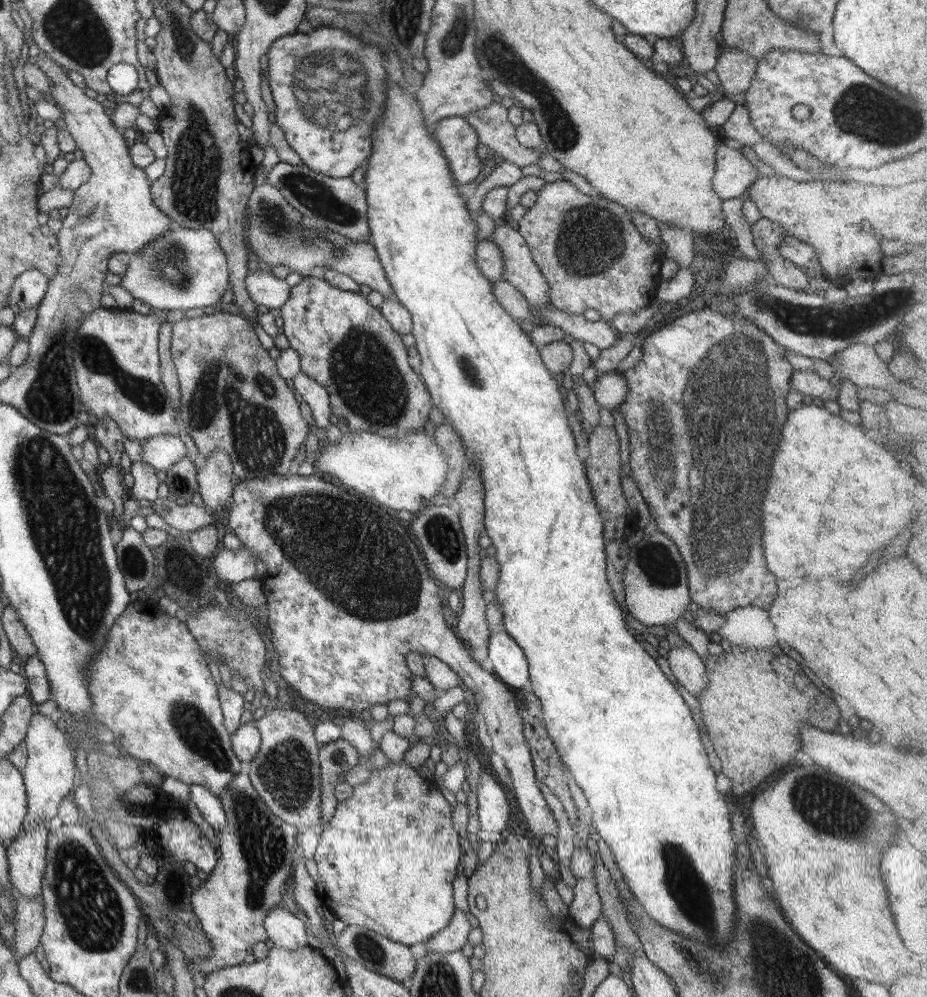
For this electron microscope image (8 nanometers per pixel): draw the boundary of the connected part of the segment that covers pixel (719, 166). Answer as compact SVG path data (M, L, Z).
M717 144L714 175L711 182L712 191L721 200L741 196L757 177L756 168L741 155L736 145Z

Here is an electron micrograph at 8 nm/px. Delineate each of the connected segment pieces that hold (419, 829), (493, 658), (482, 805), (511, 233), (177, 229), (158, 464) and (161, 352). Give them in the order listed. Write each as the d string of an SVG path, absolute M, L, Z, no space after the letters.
M387 760L387 764L382 768L375 768L371 771L368 779L363 784L353 786L352 795L349 798L336 804L333 816L323 825L323 830L318 839L318 845L313 855L317 868L316 891L321 899L322 906L326 907L337 920L341 920L345 925L359 925L391 940L411 946L416 942L425 943L429 937L445 928L449 922L454 907L452 901L452 880L456 875L457 864L460 861L460 841L457 839L458 833L451 827L451 807L440 791L436 789L433 780L421 779L415 768L411 768L404 760L394 764Z
M505 632L490 633L488 654L495 677L509 688L521 688L528 680L528 664L523 651Z
M480 772L475 789L476 815L479 828L493 837L504 833L509 818L506 795L491 774Z
M508 225L495 227L489 239L497 243L502 252L502 280L514 286L532 308L551 305L547 283L539 274L534 259L516 229Z
M172 222L167 232L129 256L128 267L116 285L159 314L214 305L228 288L226 256L206 228L188 229Z
M157 435L142 441L140 444L140 457L156 471L166 472L185 454L183 443L177 436Z
M162 318L158 332L158 363L160 366L160 379L173 403L173 408L178 414L179 408L179 389L177 373L170 353L170 336L172 324Z

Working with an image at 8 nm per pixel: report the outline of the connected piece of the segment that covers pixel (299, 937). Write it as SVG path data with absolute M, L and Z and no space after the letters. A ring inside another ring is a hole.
M280 905L267 913L263 926L267 938L279 948L297 950L307 945L307 932L303 922Z

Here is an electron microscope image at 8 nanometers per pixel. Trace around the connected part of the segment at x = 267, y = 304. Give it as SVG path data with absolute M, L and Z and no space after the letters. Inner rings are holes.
M261 269L248 271L244 283L249 298L259 310L279 308L289 296L290 287L284 280Z

